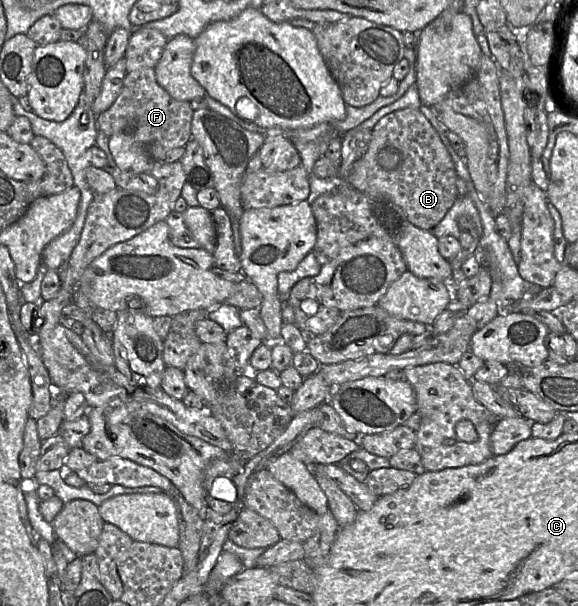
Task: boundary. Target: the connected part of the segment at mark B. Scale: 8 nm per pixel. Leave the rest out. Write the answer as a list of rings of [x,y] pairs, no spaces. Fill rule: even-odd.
[[[404,108],[383,116],[372,128],[366,153],[355,163],[347,182],[362,193],[384,197],[399,206],[414,226],[431,231],[458,197],[458,176],[449,151],[419,109]]]

